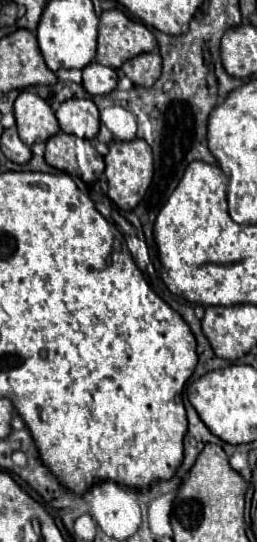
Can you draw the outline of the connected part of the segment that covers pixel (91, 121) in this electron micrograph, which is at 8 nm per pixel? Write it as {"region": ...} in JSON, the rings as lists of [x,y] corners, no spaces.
{"region":[[[66,100],[56,110],[60,130],[78,138],[92,140],[100,128],[100,114],[92,100]]]}

